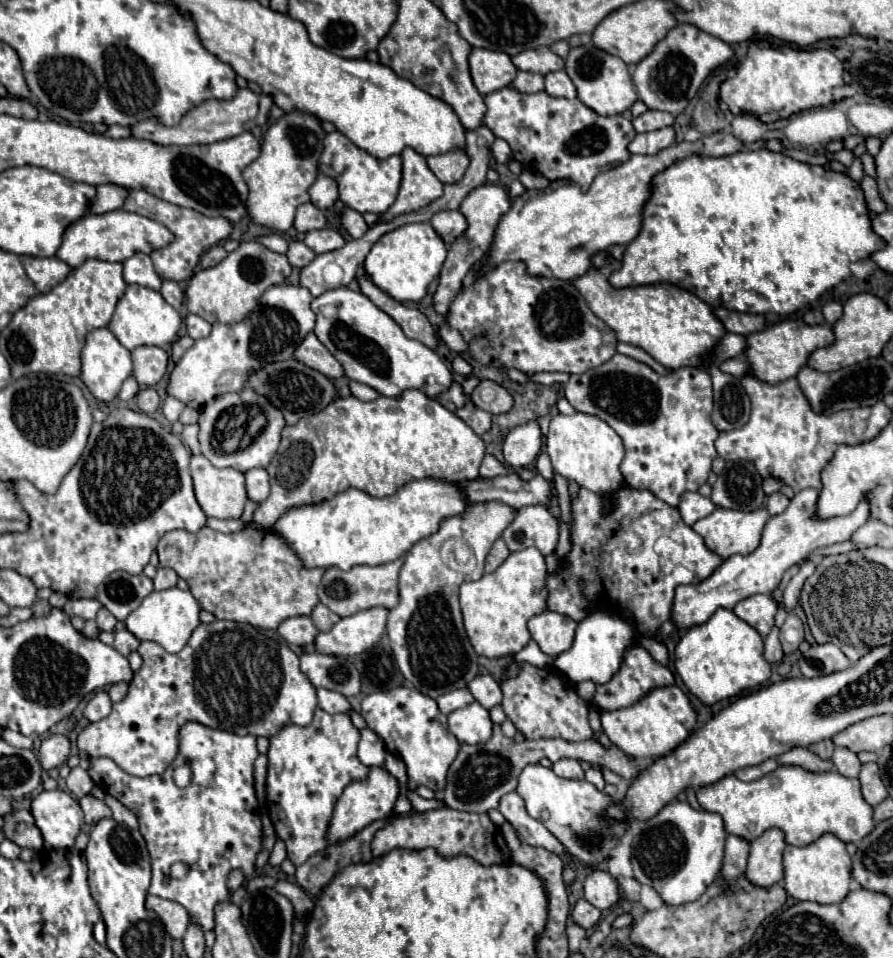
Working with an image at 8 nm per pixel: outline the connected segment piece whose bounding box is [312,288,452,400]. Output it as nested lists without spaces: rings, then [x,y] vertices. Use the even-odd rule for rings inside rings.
[[[336,288],[312,300],[316,312],[314,334],[342,364],[350,380],[374,388],[382,396],[398,398],[406,390],[420,390],[432,400],[452,384],[452,372],[440,356],[418,340],[404,336],[402,328],[368,296],[350,288]]]

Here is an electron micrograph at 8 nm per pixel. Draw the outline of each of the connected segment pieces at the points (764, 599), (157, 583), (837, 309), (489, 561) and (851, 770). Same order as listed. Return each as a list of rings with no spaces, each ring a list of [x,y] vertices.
[[[754,594],[738,602],[734,608],[734,614],[746,624],[750,624],[752,628],[756,628],[762,634],[762,638],[766,638],[774,626],[776,610],[778,606],[768,594]]]
[[[158,568],[156,572],[156,578],[154,578],[154,590],[166,590],[166,588],[172,588],[176,586],[176,580],[178,580],[178,574],[172,570],[172,568]]]
[[[828,302],[828,304],[822,308],[822,312],[824,312],[826,322],[828,322],[828,324],[834,324],[834,322],[842,316],[842,304],[838,304],[838,302]]]
[[[496,540],[490,554],[486,556],[486,572],[492,572],[494,568],[498,568],[506,560],[506,556],[510,556],[508,546],[504,544],[504,540]]]
[[[836,746],[834,748],[834,756],[832,756],[832,762],[836,766],[836,770],[846,776],[846,778],[856,778],[858,772],[860,772],[860,760],[854,752],[850,752],[848,748],[842,748],[842,746]]]

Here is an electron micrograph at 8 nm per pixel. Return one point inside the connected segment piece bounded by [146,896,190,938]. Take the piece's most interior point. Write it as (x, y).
(175, 918)

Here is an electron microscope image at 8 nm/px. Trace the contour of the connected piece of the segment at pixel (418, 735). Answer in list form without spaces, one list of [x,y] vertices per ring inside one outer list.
[[[398,686],[386,692],[374,692],[362,700],[360,714],[366,724],[382,738],[386,748],[394,750],[404,760],[408,768],[410,790],[414,790],[418,784],[424,784],[430,790],[444,788],[446,772],[458,754],[460,742],[448,730],[446,716],[438,710],[438,704],[430,696],[424,696],[408,686]]]

